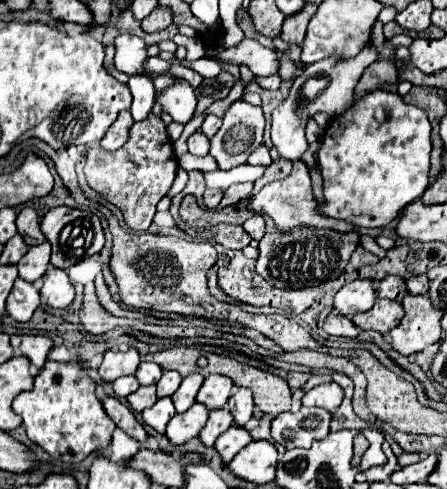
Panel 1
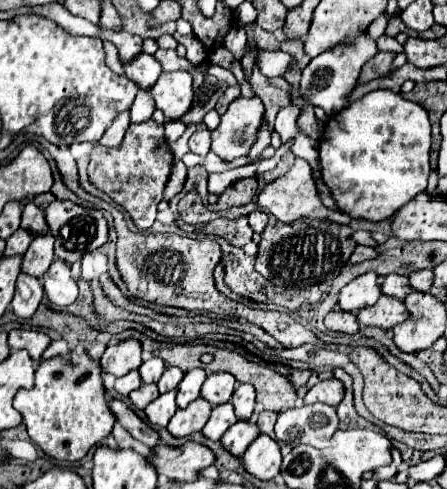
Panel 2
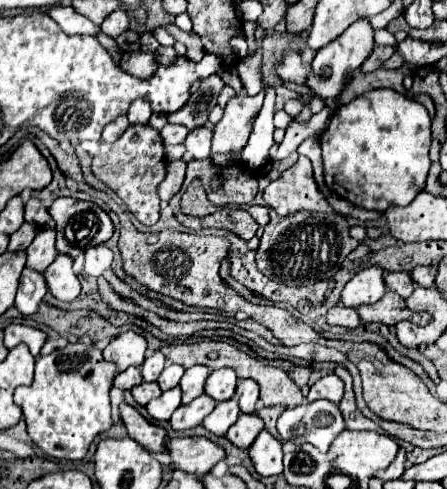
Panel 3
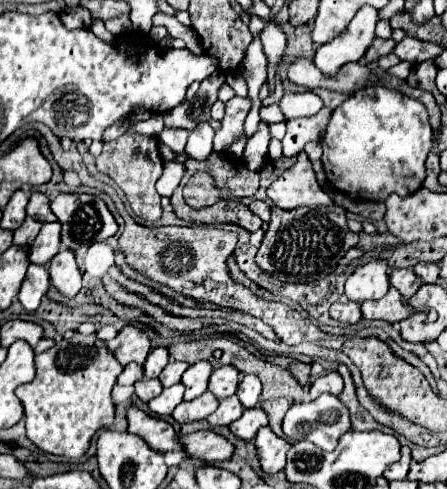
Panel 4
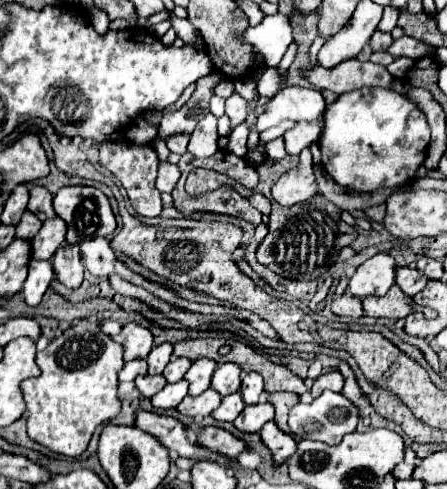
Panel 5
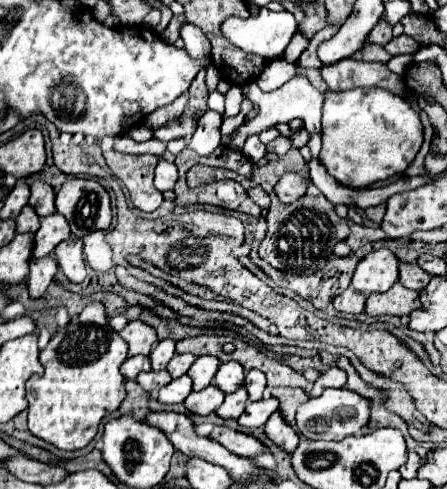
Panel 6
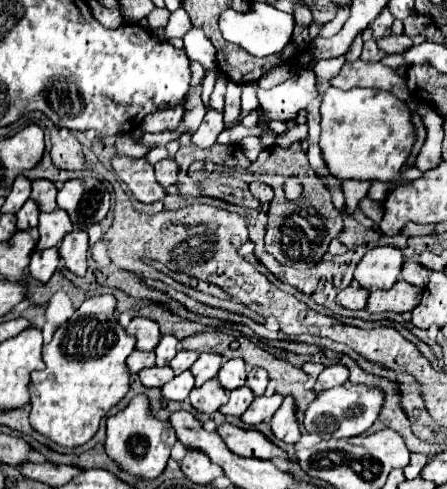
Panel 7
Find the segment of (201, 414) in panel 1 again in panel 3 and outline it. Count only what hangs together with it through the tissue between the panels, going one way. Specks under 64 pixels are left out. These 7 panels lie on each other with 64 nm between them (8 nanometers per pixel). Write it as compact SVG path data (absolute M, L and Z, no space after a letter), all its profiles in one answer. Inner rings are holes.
M198 396L196 400L192 400L190 404L186 406L178 406L176 412L172 414L170 418L170 426L174 430L190 430L190 428L196 428L202 424L202 420L214 410L216 402L210 398L210 396Z

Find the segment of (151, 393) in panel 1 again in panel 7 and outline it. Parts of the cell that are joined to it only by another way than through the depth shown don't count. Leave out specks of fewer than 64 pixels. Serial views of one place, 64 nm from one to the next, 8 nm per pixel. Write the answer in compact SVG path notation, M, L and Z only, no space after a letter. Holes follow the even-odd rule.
M164 366L164 368L144 368L140 374L140 382L146 386L146 388L160 388L164 386L166 382L170 382L174 378L174 372L170 366Z

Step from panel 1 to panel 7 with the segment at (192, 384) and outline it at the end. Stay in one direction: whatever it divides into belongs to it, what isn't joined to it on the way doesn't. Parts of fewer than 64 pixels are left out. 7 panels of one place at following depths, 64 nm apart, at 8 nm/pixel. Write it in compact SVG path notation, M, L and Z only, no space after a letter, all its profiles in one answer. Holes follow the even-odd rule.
M210 352L200 354L200 358L190 368L192 376L196 378L196 388L200 388L210 378L214 378L220 370L220 364L222 364L222 356L212 356Z

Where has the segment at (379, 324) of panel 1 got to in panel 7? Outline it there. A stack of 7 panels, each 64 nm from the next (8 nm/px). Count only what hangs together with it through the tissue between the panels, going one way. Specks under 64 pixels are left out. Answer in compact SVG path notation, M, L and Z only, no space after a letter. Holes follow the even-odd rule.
M398 280L388 292L370 292L366 310L368 312L410 312L420 304L422 288L412 288L408 282Z

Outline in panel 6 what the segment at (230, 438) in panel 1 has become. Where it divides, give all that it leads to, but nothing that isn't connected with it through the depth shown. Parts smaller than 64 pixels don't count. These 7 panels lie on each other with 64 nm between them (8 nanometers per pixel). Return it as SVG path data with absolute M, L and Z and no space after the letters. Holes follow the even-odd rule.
M268 398L268 400L258 400L250 402L244 410L244 414L238 418L238 424L244 428L258 428L264 426L266 420L278 410L278 400Z

